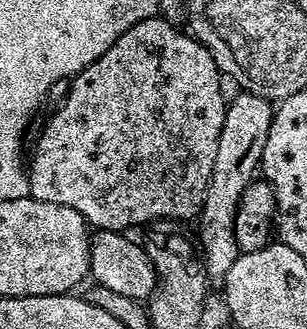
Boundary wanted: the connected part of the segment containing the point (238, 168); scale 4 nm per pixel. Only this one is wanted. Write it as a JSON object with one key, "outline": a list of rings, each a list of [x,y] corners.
{"outline":[[[239,91],[237,95],[238,97],[235,100],[231,99],[226,106],[224,126],[220,130],[220,143],[216,145],[216,162],[212,165],[212,178],[208,182],[208,190],[200,213],[202,229],[198,232],[199,238],[202,239],[200,259],[206,269],[206,275],[211,281],[218,280],[218,282],[225,281],[228,270],[232,270],[232,262],[236,262],[236,258],[240,255],[234,233],[240,198],[244,194],[244,190],[248,190],[248,186],[259,175],[264,154],[264,142],[268,142],[268,130],[272,126],[274,117],[271,101],[253,96],[250,92]]]}

